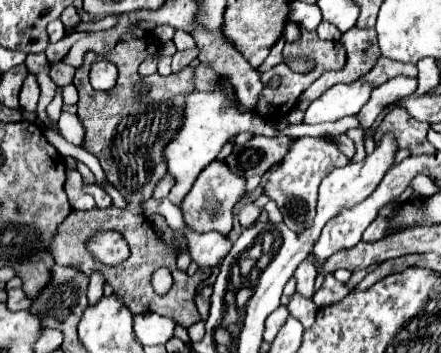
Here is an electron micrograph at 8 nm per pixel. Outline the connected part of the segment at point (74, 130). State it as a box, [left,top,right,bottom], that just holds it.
[58,113,84,145]

